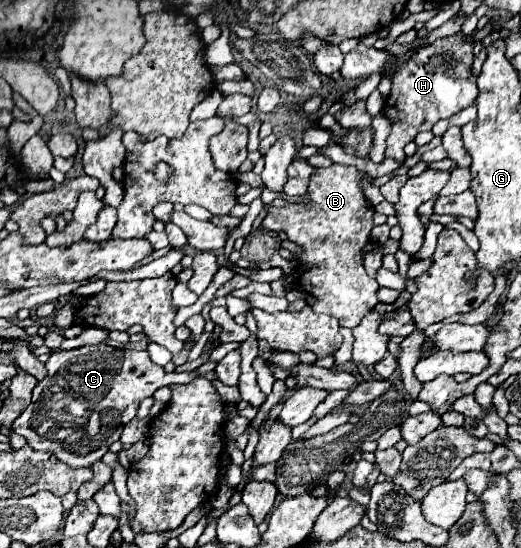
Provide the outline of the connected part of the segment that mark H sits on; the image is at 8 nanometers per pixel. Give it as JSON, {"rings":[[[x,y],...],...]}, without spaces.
{"rings":[[[460,32],[456,36],[436,40],[434,44],[420,48],[418,54],[414,54],[408,62],[400,66],[400,70],[392,80],[392,92],[386,98],[384,106],[384,114],[392,122],[386,158],[402,162],[406,158],[404,146],[412,142],[418,132],[432,130],[432,126],[438,120],[450,118],[456,112],[464,110],[466,106],[474,104],[478,88],[476,88],[476,76],[470,74],[470,66],[474,62],[472,48],[474,42]]]}

